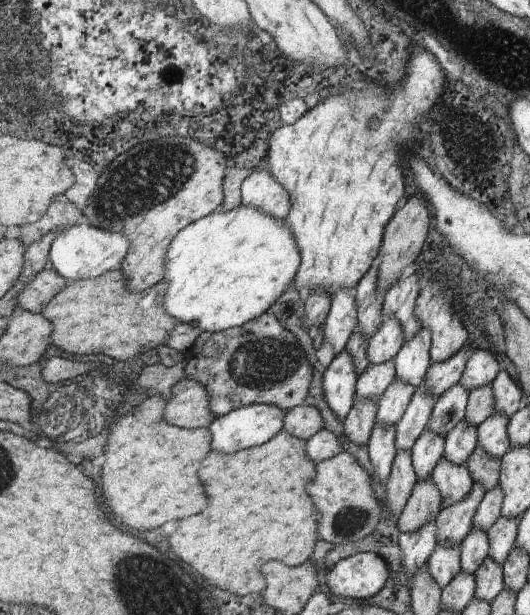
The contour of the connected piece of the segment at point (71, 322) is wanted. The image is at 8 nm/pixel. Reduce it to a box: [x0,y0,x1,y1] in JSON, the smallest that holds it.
[41,269,180,362]

